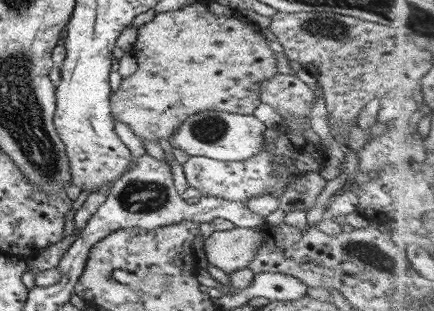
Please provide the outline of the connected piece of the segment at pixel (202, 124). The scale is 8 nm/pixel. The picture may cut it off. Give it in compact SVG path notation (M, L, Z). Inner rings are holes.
M204 110L188 116L170 136L169 143L189 157L219 161L241 161L255 156L261 149L265 125L251 114L233 114L222 110Z

